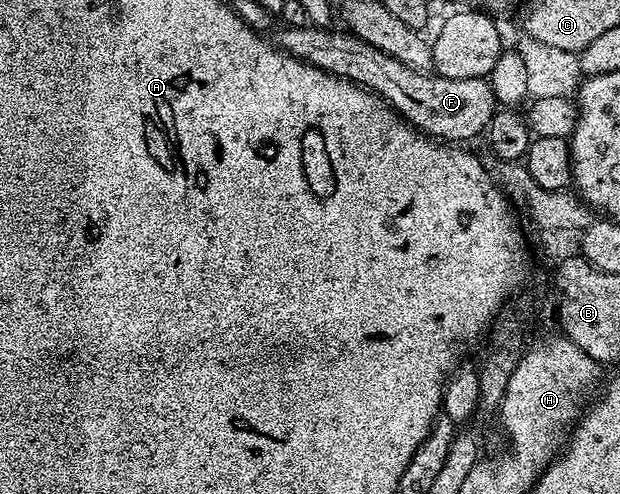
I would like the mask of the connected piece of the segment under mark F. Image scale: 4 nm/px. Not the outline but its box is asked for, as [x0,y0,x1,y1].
[274,25,498,144]

